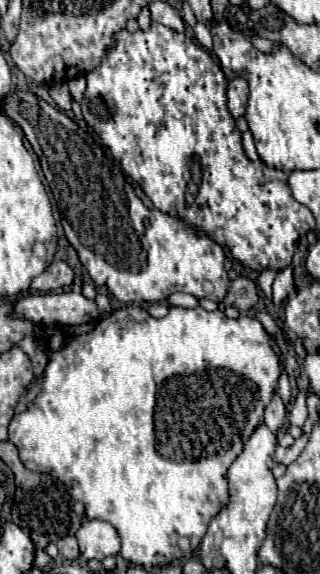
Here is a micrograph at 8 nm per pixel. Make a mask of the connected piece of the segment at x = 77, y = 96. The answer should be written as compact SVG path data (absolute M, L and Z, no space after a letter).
M79 76L79 78L73 78L73 80L69 82L69 92L71 92L73 100L81 102L81 98L83 98L83 92L85 92L85 78L83 78L83 76Z

